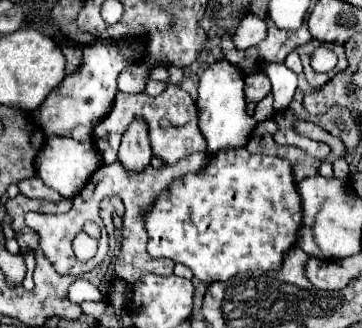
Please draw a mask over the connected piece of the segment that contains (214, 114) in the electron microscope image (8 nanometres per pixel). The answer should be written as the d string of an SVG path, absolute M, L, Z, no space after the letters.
M226 60L214 62L210 68L204 70L200 76L200 86L198 86L198 124L200 132L206 138L208 150L206 154L216 154L226 148L240 148L246 146L252 128L256 126L254 118L246 114L246 102L244 102L244 74L232 66Z

